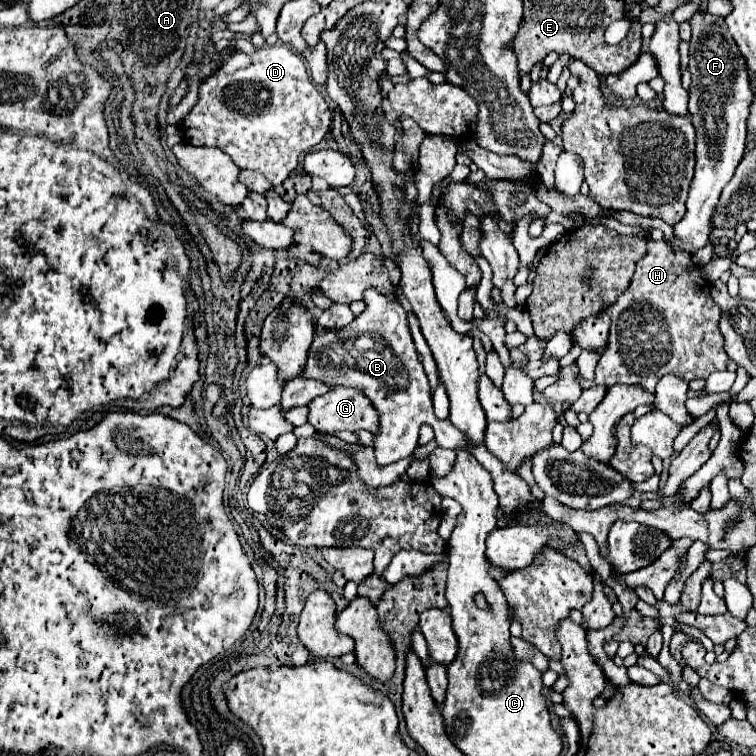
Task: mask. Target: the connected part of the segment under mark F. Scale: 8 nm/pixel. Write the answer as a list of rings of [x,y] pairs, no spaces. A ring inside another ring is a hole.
[[[697,12],[691,18],[693,36],[689,40],[689,72],[691,72],[691,88],[689,88],[689,114],[695,124],[695,176],[689,188],[687,200],[687,214],[673,226],[673,238],[665,240],[673,252],[687,252],[693,254],[709,242],[709,234],[713,230],[711,216],[717,208],[719,196],[723,188],[729,184],[731,176],[735,174],[735,164],[739,164],[739,156],[743,156],[745,148],[745,134],[747,134],[747,116],[749,104],[753,100],[753,92],[749,88],[749,74],[743,54],[739,52],[737,44],[727,34],[727,26],[723,18],[701,14]],[[705,120],[723,120],[725,130],[721,138],[709,136],[705,128]]]

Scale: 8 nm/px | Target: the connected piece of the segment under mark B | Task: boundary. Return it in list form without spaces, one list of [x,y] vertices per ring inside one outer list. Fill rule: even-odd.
[[[369,288],[369,292],[365,294],[365,304],[367,310],[357,316],[347,328],[315,334],[303,376],[321,380],[331,386],[355,386],[363,394],[367,394],[367,398],[375,404],[381,420],[381,430],[379,434],[375,434],[377,464],[385,466],[411,456],[417,446],[419,428],[423,424],[429,424],[433,426],[439,446],[451,450],[467,450],[483,464],[483,468],[491,472],[495,494],[499,498],[499,508],[507,516],[519,520],[517,516],[527,508],[527,504],[539,506],[539,500],[531,494],[529,484],[519,474],[507,470],[501,460],[495,460],[485,444],[471,444],[471,440],[463,432],[455,430],[449,420],[439,420],[433,414],[429,382],[419,362],[419,354],[415,350],[401,302],[387,300],[387,296],[379,296],[379,292],[373,292],[373,288]]]

